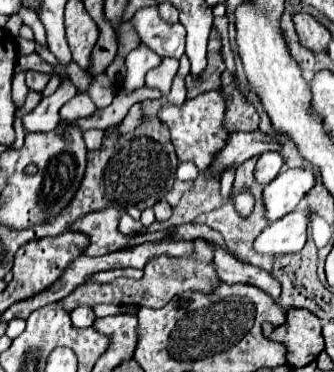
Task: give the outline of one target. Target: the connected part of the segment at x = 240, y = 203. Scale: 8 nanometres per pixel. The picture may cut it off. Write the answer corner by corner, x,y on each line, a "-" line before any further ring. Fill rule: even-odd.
239,193
239,195
235,197
235,203
237,203
237,211
239,211
241,215
249,215
251,209
253,209
253,195
249,195
249,193

